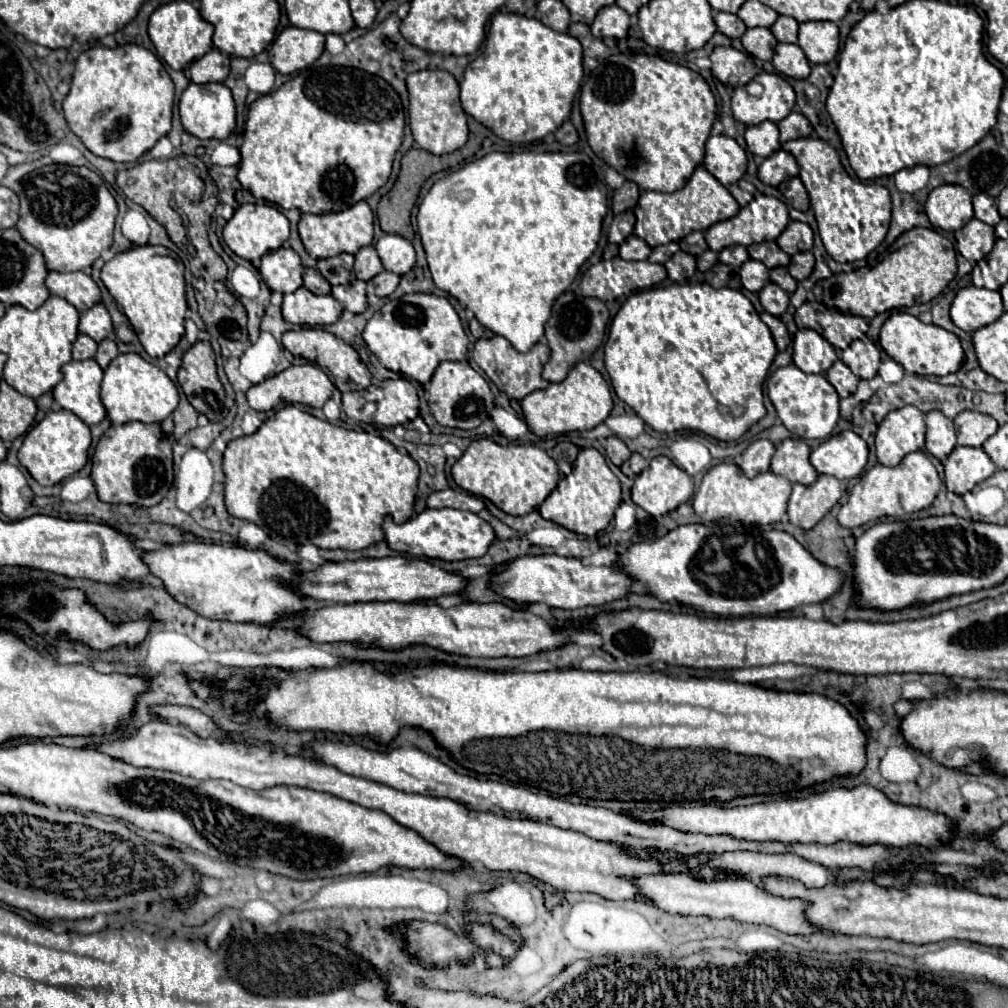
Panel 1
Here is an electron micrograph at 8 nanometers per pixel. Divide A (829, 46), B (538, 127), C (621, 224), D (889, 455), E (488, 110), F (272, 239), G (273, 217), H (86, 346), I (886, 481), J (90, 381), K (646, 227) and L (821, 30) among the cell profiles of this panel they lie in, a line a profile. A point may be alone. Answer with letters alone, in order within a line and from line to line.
A L
B E
C
D
F G
H
I
J
K

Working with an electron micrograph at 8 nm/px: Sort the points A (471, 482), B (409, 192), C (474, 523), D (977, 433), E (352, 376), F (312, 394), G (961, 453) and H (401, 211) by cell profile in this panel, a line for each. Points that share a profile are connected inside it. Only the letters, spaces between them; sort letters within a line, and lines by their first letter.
A
B H
C
D
E
F
G

